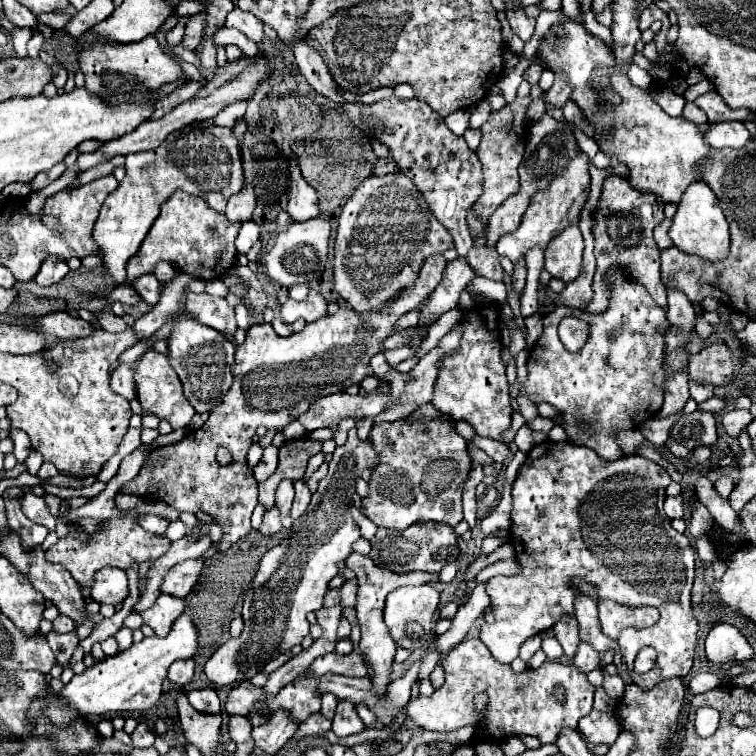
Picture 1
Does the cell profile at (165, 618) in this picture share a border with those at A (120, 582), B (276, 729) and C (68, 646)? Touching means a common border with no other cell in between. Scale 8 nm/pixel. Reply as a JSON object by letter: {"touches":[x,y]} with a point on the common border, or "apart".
{"A":"apart","B":"apart","C":"apart"}

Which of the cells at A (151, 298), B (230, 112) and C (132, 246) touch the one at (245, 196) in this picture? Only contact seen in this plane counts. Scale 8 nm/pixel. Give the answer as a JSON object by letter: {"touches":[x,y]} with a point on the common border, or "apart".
{"A":"apart","B":"apart","C":{"touches":[229,199]}}

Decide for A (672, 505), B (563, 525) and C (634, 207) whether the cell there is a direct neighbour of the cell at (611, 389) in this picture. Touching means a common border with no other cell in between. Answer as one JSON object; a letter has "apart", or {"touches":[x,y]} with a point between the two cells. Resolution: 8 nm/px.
{"A":"apart","B":{"touches":[594,451]},"C":{"touches":[628,275]}}

